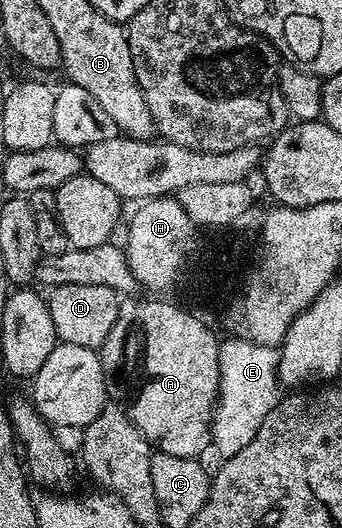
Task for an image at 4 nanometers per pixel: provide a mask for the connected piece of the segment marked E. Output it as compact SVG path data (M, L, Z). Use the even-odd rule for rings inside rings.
M241 336L230 338L219 345L220 380L212 423L212 446L222 453L223 459L240 452L240 448L244 448L244 444L256 436L256 428L264 424L264 416L276 408L280 397L278 355L279 351L275 347L247 342Z

